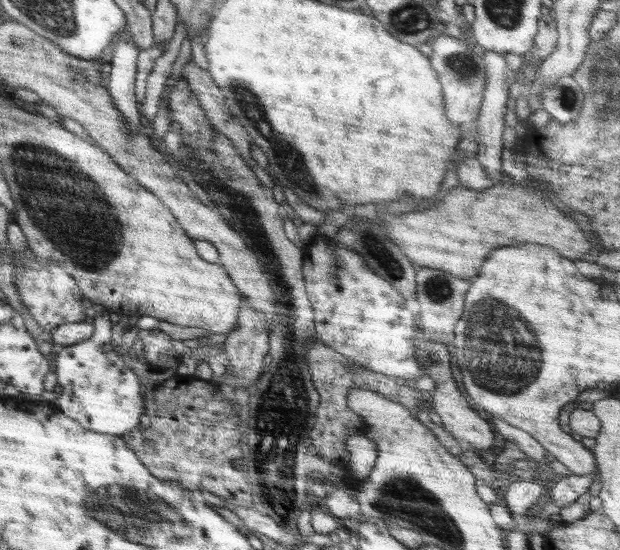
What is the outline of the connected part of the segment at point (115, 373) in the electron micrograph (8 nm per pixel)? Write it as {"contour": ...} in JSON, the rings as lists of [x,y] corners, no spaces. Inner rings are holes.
{"contour":[[[107,311],[92,314],[95,318],[93,336],[63,348],[51,361],[57,385],[63,389],[57,395],[55,406],[87,430],[120,436],[140,426],[139,418],[146,410],[143,386],[135,372],[115,354],[111,346],[112,315]]]}

